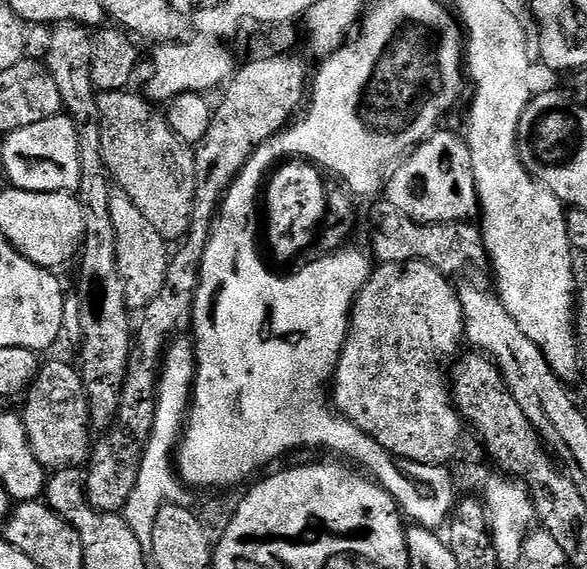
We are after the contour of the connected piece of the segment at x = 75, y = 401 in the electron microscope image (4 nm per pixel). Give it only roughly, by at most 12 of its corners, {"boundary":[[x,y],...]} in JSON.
{"boundary":[[76,365],[40,367],[21,409],[48,470],[86,465],[91,411]]}

